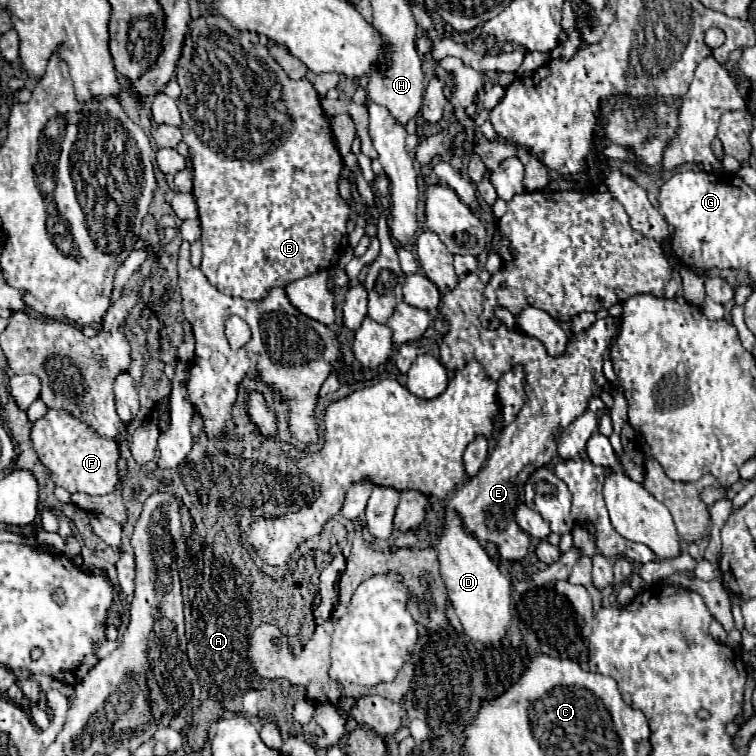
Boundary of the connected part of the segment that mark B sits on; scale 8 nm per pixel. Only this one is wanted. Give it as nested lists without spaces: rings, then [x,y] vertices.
[[[202,15],[200,19],[194,19],[190,23],[190,35],[184,41],[182,57],[176,67],[176,77],[182,87],[180,95],[180,113],[182,113],[182,135],[184,141],[190,147],[192,155],[192,169],[194,169],[194,199],[198,203],[198,213],[200,213],[200,223],[202,223],[202,241],[204,241],[204,253],[202,253],[202,263],[200,271],[206,275],[206,279],[222,293],[242,297],[242,299],[252,299],[258,301],[266,297],[268,289],[272,287],[286,287],[290,281],[302,279],[306,275],[312,275],[322,269],[330,269],[332,265],[338,263],[338,259],[344,255],[348,249],[348,233],[346,233],[346,223],[350,217],[350,205],[346,205],[346,199],[340,197],[338,193],[338,177],[342,169],[342,157],[336,151],[334,139],[332,139],[332,129],[330,123],[320,107],[318,93],[314,91],[312,83],[308,79],[290,79],[282,67],[270,57],[268,49],[258,43],[258,35],[250,31],[240,31],[232,27],[224,17],[220,15]]]

